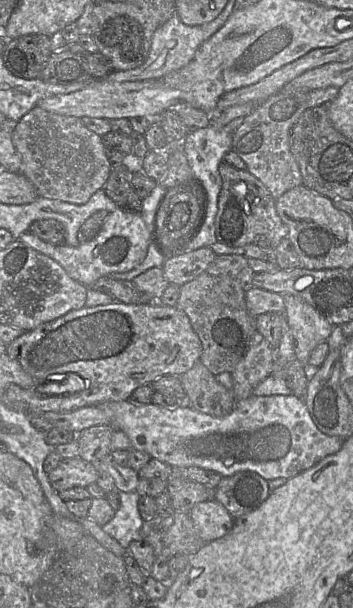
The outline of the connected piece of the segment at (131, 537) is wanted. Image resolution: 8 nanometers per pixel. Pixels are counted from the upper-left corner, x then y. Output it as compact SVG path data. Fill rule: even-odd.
M117 492L117 496L119 508L101 528L126 549L132 541L142 540L141 527L144 520L138 511L140 495L136 492Z

